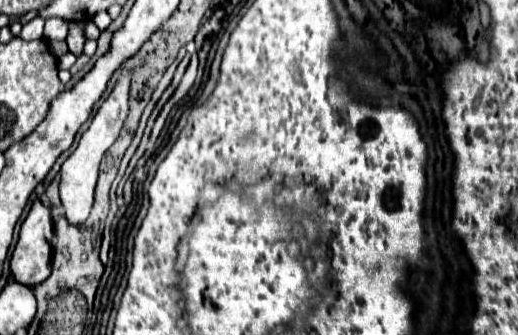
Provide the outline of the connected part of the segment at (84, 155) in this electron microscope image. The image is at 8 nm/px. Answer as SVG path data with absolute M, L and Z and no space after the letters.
M124 73L118 79L118 83L116 83L114 91L110 93L110 97L98 109L98 113L92 119L90 127L82 133L76 151L64 161L64 165L60 169L60 199L62 199L64 211L66 211L66 219L68 219L70 225L82 225L90 215L100 159L108 151L108 147L116 141L116 137L118 137L120 129L122 129L122 123L124 123L124 119L128 115L128 89L130 89L130 75Z

